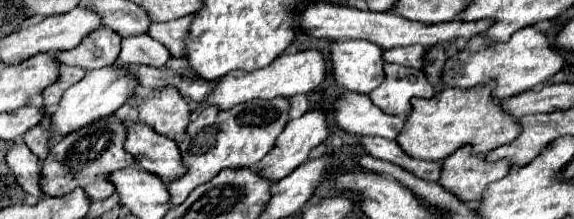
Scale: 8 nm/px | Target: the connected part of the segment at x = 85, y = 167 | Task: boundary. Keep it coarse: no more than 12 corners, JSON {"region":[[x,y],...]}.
{"region":[[116,114],[52,146],[46,196],[84,188],[92,202],[116,192],[108,176],[138,162]]}

